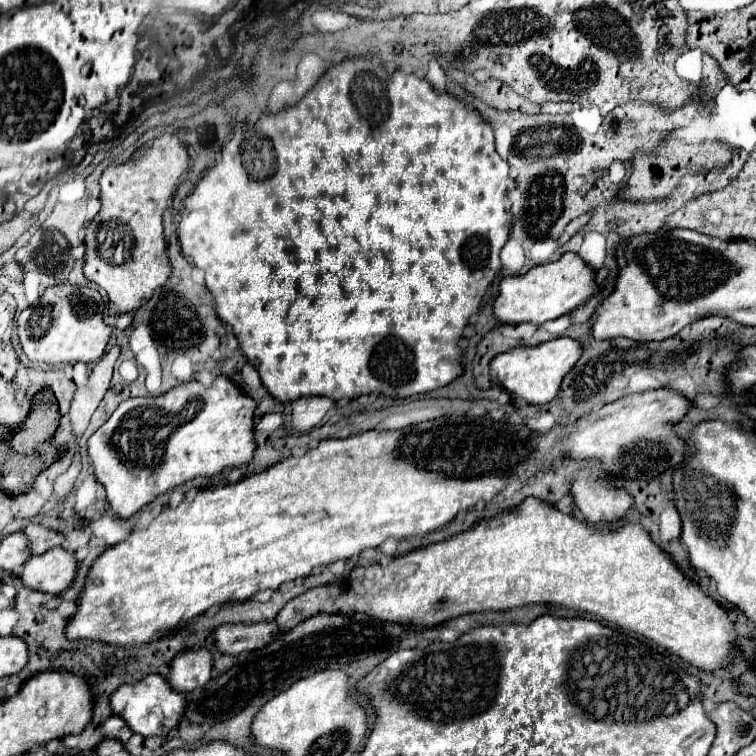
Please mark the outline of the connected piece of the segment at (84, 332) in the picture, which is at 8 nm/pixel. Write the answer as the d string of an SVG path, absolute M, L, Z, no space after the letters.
M69 283L65 285L55 285L51 289L47 289L39 303L21 311L21 315L17 317L17 327L19 327L19 341L21 341L21 349L27 355L27 359L35 365L61 365L61 363L77 363L77 361L85 361L85 363L95 363L97 359L103 357L107 341L111 337L113 327L107 325L103 321L103 297L95 287L73 287Z

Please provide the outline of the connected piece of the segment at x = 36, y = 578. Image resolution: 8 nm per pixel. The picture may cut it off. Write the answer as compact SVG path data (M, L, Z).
M61 545L59 547L53 547L49 549L47 553L43 555L33 555L25 565L23 565L23 571L21 571L21 579L27 587L35 589L35 591L43 591L43 593L51 593L51 595L59 595L63 591L69 589L69 585L73 583L75 575L77 575L77 567L79 567L79 561L75 559L75 555L71 551L65 551Z

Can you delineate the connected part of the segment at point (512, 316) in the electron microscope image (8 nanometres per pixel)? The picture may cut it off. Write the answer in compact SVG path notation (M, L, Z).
M563 253L557 261L535 265L527 275L505 277L501 281L501 293L493 305L493 311L501 323L543 325L545 321L557 319L583 305L601 289L603 285L597 283L595 269L591 265L587 265L577 253Z

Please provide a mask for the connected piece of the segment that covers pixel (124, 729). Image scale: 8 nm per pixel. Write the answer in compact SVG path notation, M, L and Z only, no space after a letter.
M109 717L105 723L103 723L103 733L105 737L113 737L113 739L119 739L121 743L127 743L129 741L129 727L127 723L121 719L121 717Z

